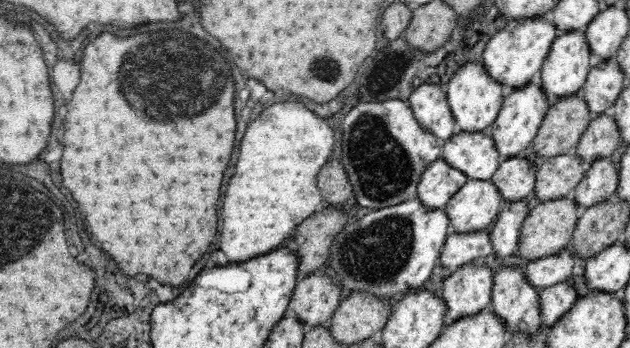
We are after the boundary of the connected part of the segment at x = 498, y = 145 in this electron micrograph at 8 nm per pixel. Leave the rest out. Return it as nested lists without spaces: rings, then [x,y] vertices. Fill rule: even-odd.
[[[538,81],[529,83],[527,87],[523,87],[515,93],[505,95],[497,120],[487,130],[487,134],[495,142],[495,150],[497,150],[502,161],[518,156],[521,151],[523,152],[529,147],[541,128],[550,106],[549,100],[547,100]]]

